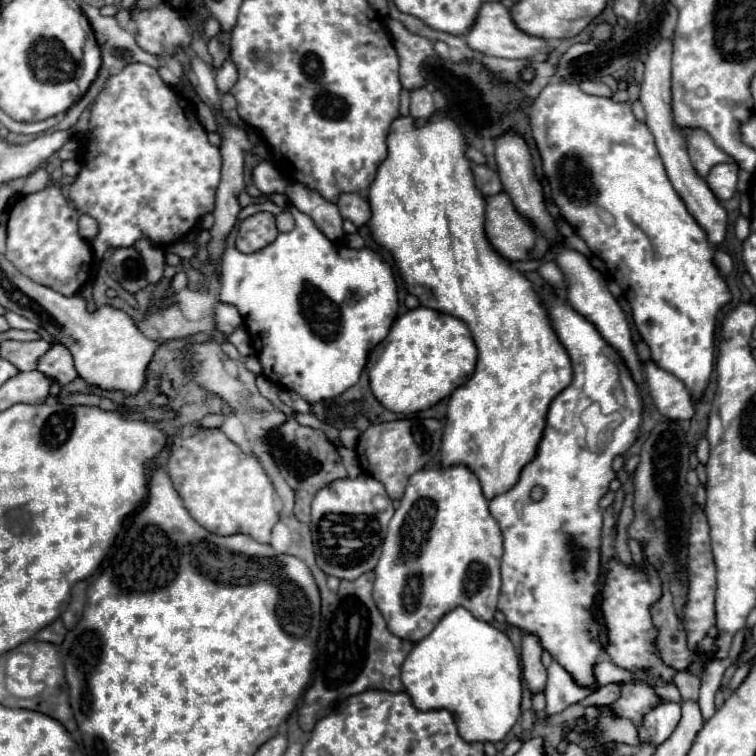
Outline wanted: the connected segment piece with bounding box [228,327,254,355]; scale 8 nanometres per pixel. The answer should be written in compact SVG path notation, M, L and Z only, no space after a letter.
M238 327L236 333L232 337L228 337L228 341L232 341L236 345L236 349L242 353L242 355L254 355L254 349L252 349L252 342L246 329L244 327Z

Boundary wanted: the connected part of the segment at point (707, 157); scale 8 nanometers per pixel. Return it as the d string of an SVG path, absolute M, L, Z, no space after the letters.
M694 129L688 131L688 153L690 153L690 161L692 167L696 169L696 173L700 173L700 177L706 177L708 171L718 165L718 163L734 163L732 157L728 157L722 149L718 149L714 145L714 141L710 139L710 135L702 129Z

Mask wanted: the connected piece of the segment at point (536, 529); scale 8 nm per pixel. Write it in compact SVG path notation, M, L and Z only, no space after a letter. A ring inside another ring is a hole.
M544 285L542 291L540 291L540 297L544 299L544 307L546 307L546 311L548 311L548 317L550 317L550 321L552 321L552 327L554 327L554 331L556 331L560 343L564 345L564 349L566 349L568 355L570 355L572 369L574 369L574 379L572 379L572 383L570 383L570 385L568 385L568 387L566 387L566 389L564 389L564 391L562 391L562 393L550 403L548 417L546 417L546 429L544 429L544 437L542 437L542 441L540 441L540 447L538 447L538 455L536 455L536 459L530 461L530 463L522 469L520 481L518 481L508 493L498 495L498 497L494 497L494 499L490 501L490 513L492 513L492 517L498 521L500 531L502 531L502 537L504 537L504 555L502 555L502 591L500 591L500 599L498 599L498 609L506 615L506 621L508 621L510 625L516 625L516 627L520 627L522 631L528 631L528 633L538 635L542 647L544 647L548 653L552 653L552 657L554 657L554 659L556 659L556 661L558 661L558 663L560 663L560 665L562 665L562 667L574 677L574 681L576 681L578 685L594 685L592 667L594 667L598 655L602 653L602 645L600 645L600 641L598 641L598 623L592 623L592 613L590 613L590 607L592 607L592 603L594 603L594 599L596 599L596 595L598 595L598 589L596 589L594 583L596 583L596 579L600 577L600 531L602 531L602 511L600 511L600 507L598 507L598 501L600 501L602 495L608 491L610 481L616 477L616 475L614 475L614 469L612 468L614 458L625 453L638 437L638 427L640 427L640 421L642 421L642 405L644 405L644 403L640 403L638 387L636 387L636 383L634 383L634 379L632 379L628 367L626 367L624 361L616 355L618 351L602 339L602 335L598 333L598 329L596 329L596 327L594 327L584 315L576 313L576 311L570 307L570 303L568 303L566 299L554 295L554 293L552 293L552 285ZM590 403L598 403L598 405L600 405L600 411L602 411L604 415L612 415L612 413L620 413L620 415L622 415L622 423L620 423L610 435L608 435L606 431L600 433L600 437L598 437L600 449L596 449L596 451L590 451L590 449L588 449L588 445L586 445L586 427L584 427L584 423L582 423L582 411L584 411ZM530 487L542 487L542 489L544 489L544 495L542 495L540 501L534 501L534 499L530 497Z

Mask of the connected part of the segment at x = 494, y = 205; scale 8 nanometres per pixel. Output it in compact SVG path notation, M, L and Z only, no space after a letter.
M502 191L486 197L486 237L496 253L508 261L524 261L536 241L534 227L514 209Z

